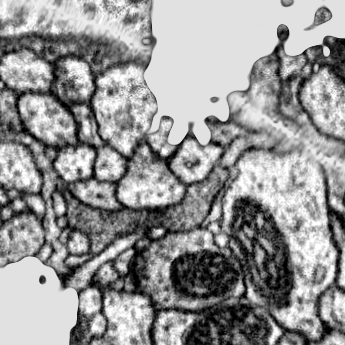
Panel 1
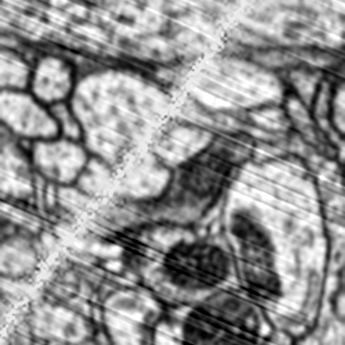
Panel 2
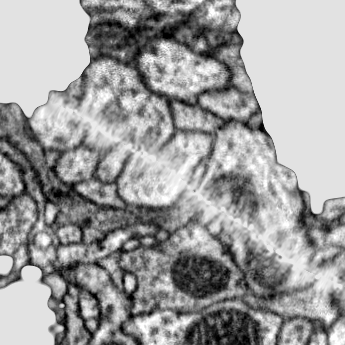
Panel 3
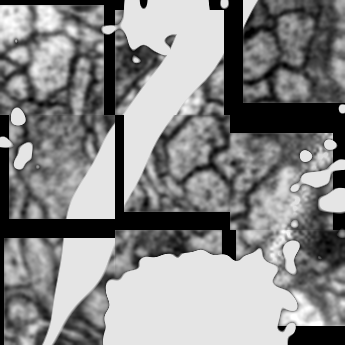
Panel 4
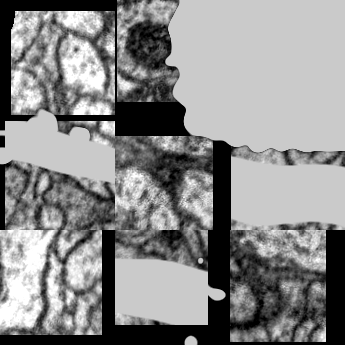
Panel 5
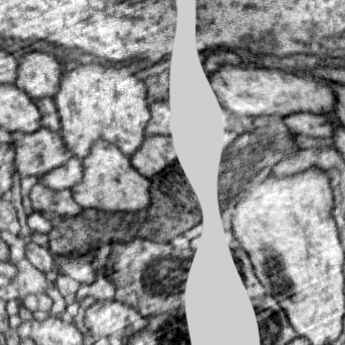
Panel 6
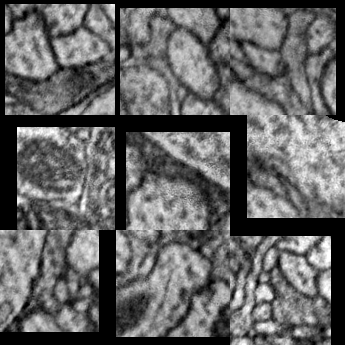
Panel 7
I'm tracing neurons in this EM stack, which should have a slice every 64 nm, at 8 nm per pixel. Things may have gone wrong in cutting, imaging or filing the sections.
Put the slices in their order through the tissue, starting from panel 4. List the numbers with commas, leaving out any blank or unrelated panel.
4, 3, 5, 1, 7, 2, 6

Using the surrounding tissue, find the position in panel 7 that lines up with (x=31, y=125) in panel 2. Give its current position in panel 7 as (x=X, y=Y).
(x=192, y=71)

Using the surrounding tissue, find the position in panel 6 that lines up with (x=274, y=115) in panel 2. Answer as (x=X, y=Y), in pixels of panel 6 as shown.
(x=308, y=118)

